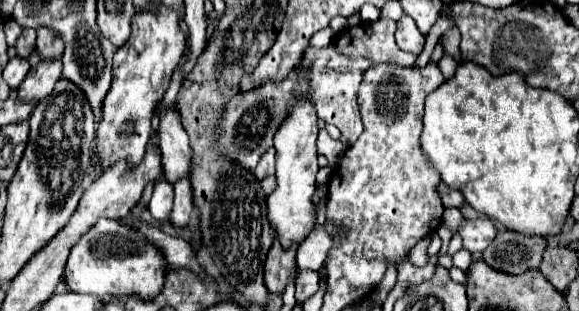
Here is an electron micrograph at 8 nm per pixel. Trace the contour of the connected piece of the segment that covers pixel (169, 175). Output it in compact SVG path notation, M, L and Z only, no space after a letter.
M156 107L160 113L160 149L162 149L162 165L164 177L168 183L176 183L182 177L190 175L190 145L188 135L182 129L178 115L174 115L174 107L162 109Z

